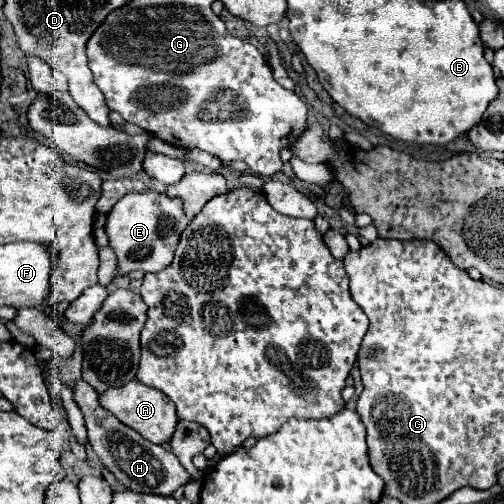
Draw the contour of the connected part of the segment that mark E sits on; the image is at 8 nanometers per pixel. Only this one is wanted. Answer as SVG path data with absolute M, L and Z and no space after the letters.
M153 190L123 196L109 212L105 224L109 244L119 260L119 274L129 274L131 270L163 270L167 264L171 264L179 236L189 222L191 220L185 216L181 198L169 198L167 194Z

